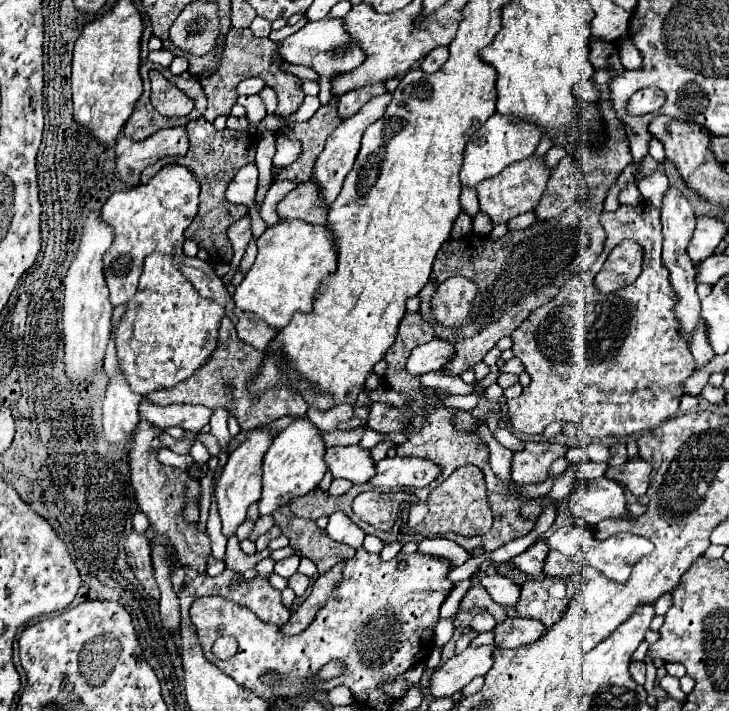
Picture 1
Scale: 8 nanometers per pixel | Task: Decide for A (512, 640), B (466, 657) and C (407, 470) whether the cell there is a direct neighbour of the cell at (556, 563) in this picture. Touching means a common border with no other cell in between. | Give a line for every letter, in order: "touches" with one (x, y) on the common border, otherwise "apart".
A: apart
B: apart
C: apart

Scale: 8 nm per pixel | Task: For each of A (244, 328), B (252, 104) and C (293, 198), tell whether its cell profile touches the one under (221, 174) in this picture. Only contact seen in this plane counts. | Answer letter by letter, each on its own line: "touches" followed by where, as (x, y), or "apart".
A: touches (198, 193)
B: touches (251, 133)
C: apart

